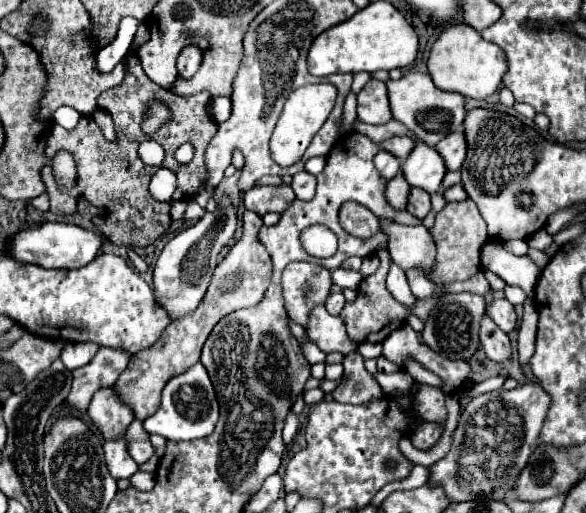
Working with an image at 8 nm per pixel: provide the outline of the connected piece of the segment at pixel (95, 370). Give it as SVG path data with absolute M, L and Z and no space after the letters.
M102 346L90 364L72 372L74 384L66 404L84 412L96 390L112 386L118 380L122 370L128 366L128 360L130 356L126 352Z

